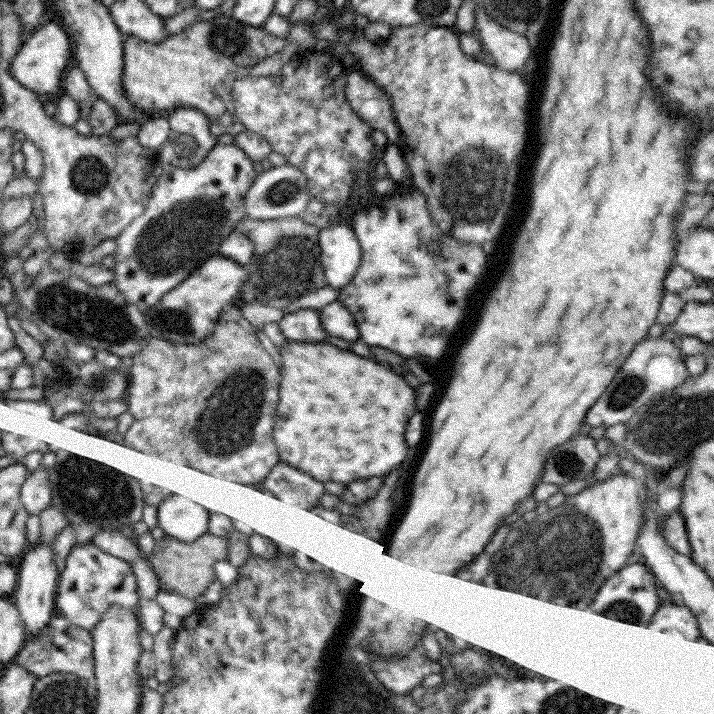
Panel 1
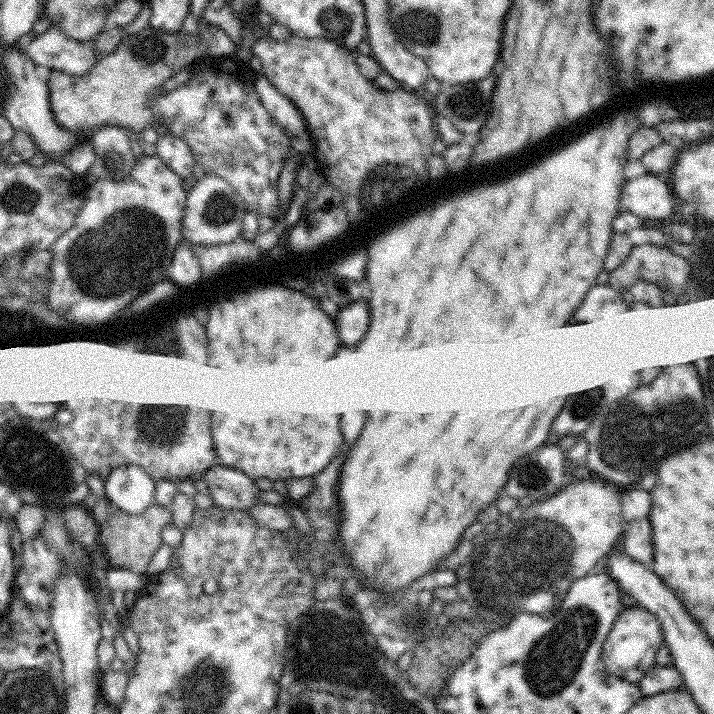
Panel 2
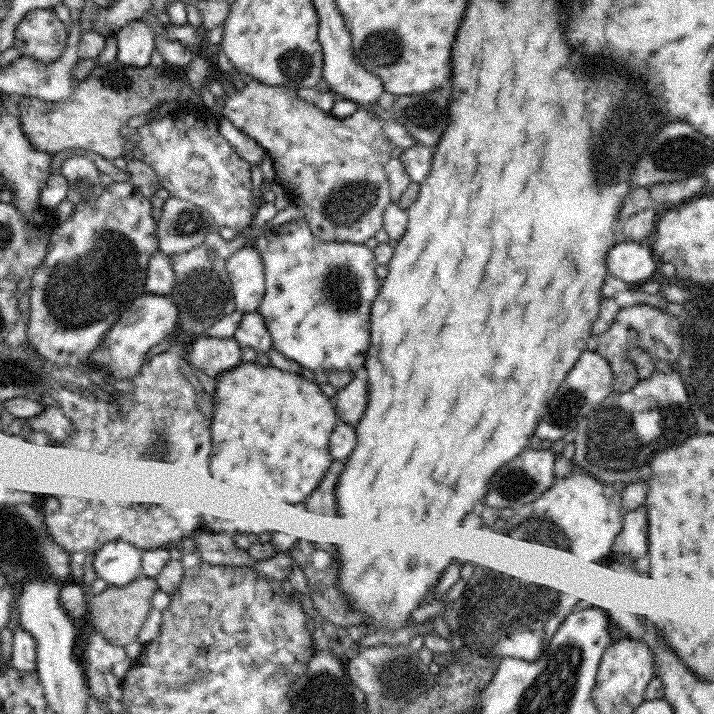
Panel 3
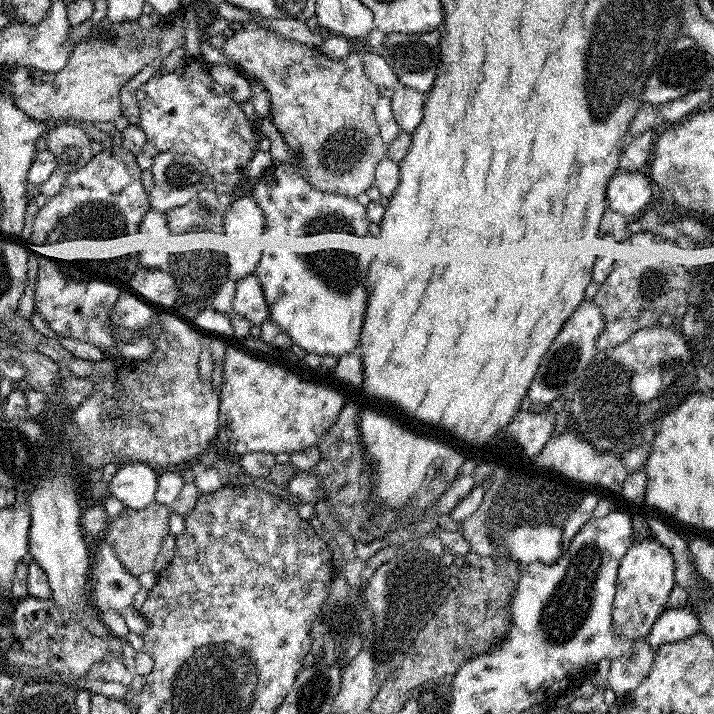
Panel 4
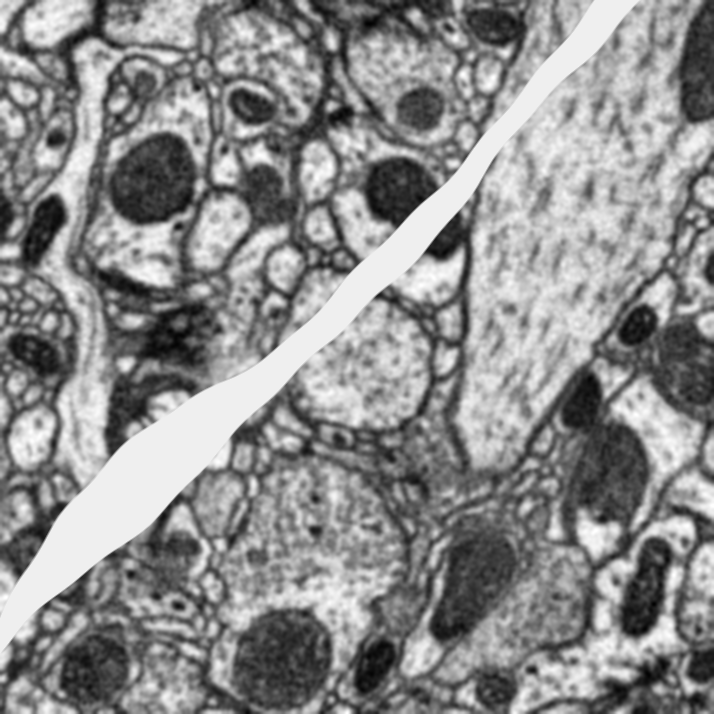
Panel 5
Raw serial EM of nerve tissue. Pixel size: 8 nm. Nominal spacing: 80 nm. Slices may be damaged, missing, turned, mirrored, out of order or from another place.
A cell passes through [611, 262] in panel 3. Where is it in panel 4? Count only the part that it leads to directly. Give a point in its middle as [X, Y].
[628, 193]

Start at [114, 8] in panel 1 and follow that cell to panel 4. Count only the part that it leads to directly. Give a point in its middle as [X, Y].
[47, 46]

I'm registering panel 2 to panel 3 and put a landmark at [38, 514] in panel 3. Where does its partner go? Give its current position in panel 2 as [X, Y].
[51, 427]

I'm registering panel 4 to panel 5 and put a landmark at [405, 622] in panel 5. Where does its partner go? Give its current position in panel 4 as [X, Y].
[340, 648]

